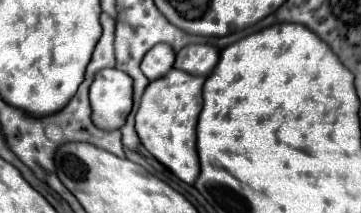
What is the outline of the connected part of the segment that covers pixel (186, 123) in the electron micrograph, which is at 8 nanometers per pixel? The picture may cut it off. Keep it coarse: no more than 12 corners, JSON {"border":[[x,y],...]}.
{"border":[[205,79],[151,81],[135,115],[143,147],[177,179],[199,177]]}

